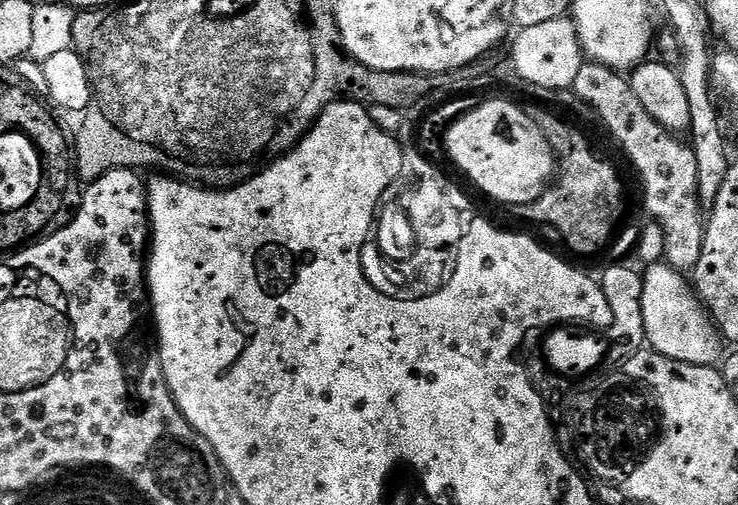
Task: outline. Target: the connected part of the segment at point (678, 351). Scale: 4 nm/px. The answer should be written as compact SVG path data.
M667 262L655 263L647 271L643 273L639 295L644 323L643 339L648 340L647 347L678 362L715 365L722 356L722 337L685 273Z

